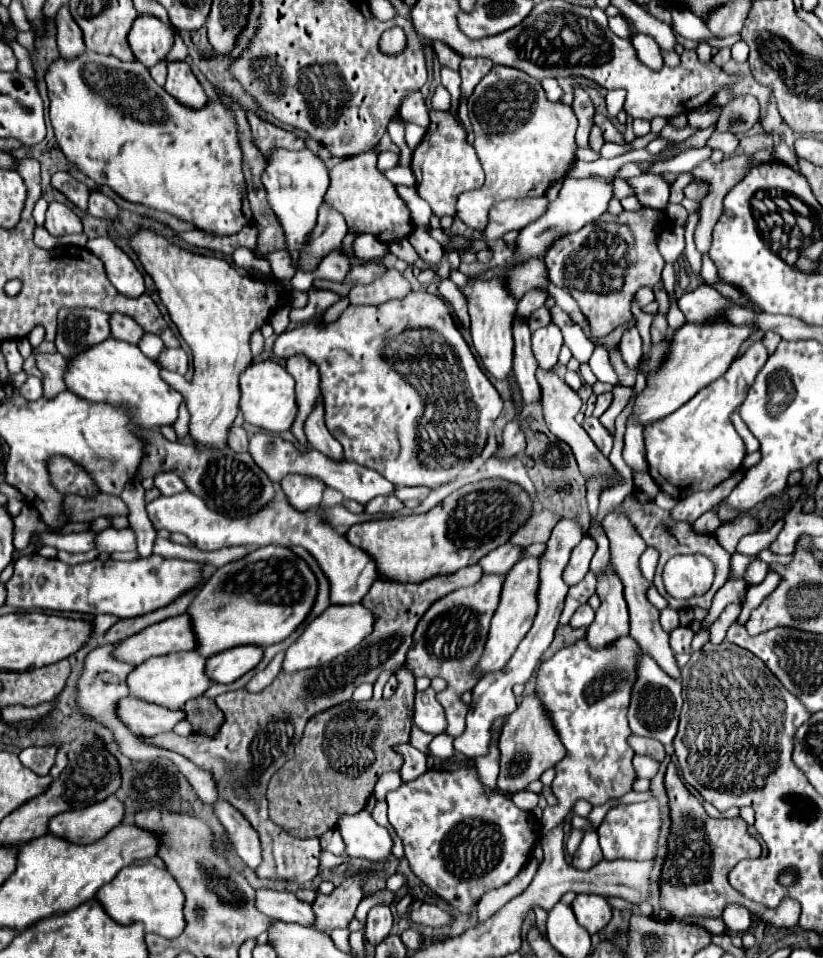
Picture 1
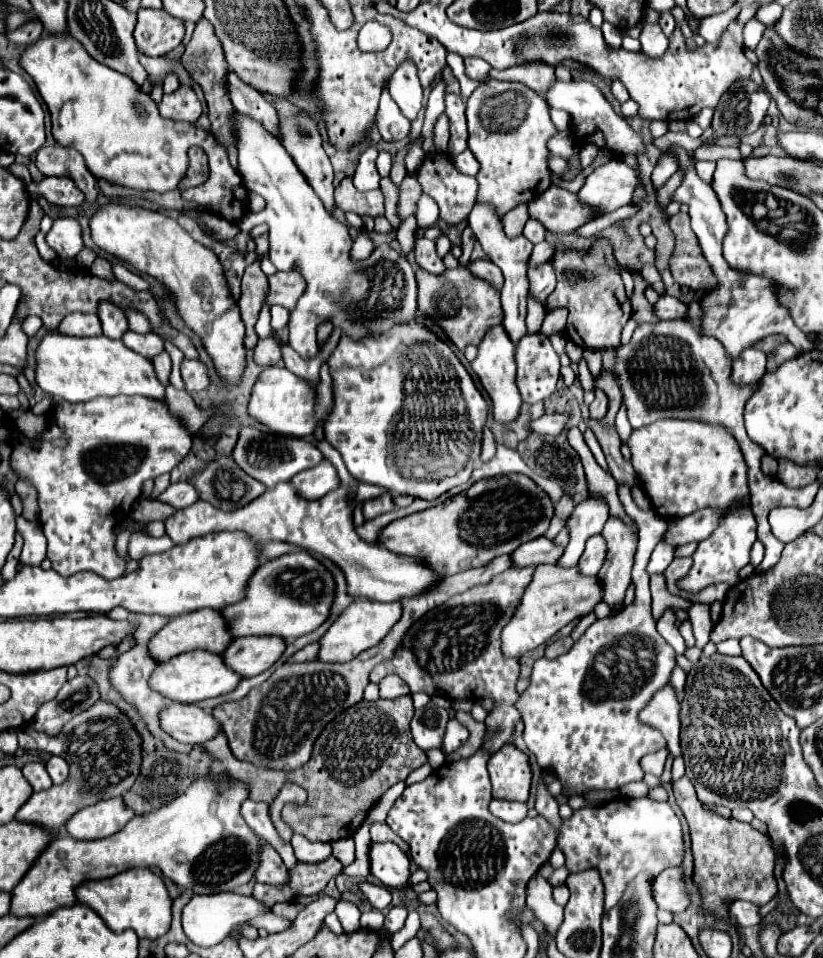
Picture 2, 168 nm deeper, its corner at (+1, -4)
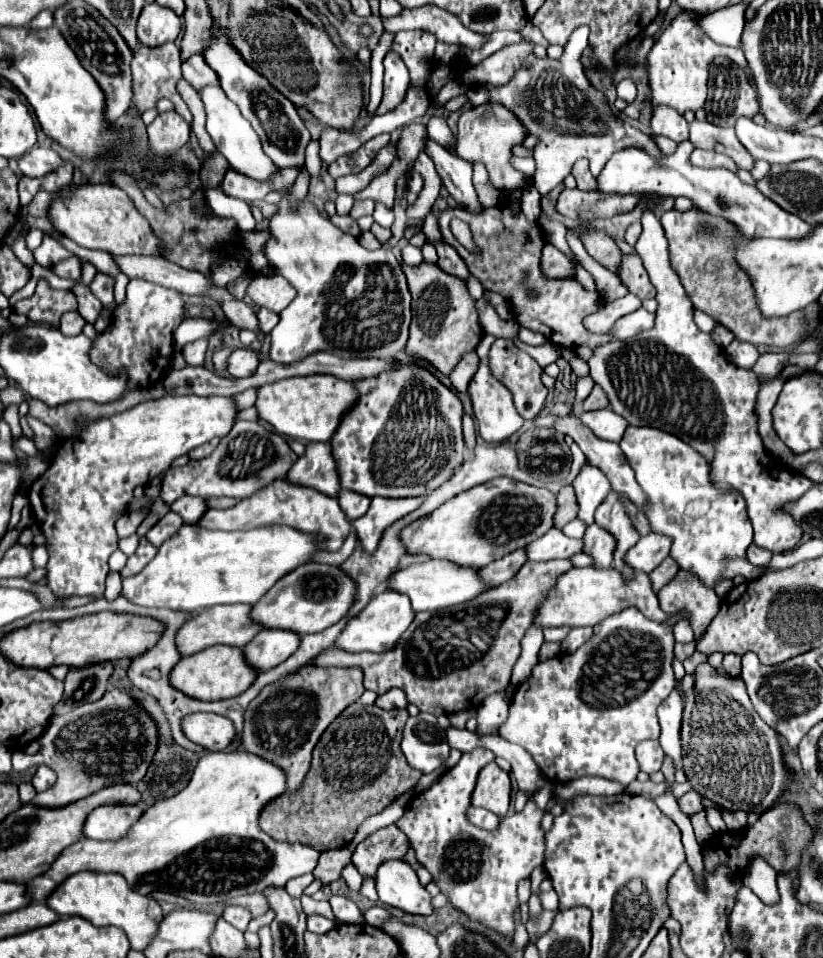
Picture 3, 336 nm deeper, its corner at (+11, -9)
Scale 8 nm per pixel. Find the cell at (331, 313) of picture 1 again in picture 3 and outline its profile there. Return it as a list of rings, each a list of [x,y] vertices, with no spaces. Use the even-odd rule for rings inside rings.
[[[314,374],[262,384],[256,388],[256,396],[258,398],[254,406],[258,410],[258,416],[272,424],[278,434],[304,442],[328,442],[338,428],[342,414],[358,398],[358,392],[346,380],[340,380],[330,374]]]

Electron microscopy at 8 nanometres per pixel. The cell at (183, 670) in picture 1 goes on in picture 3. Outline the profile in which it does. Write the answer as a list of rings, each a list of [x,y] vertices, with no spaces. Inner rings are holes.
[[[212,646],[196,654],[190,654],[186,658],[180,658],[180,662],[168,674],[168,682],[174,690],[186,694],[188,698],[204,700],[204,702],[234,698],[242,694],[242,690],[246,690],[246,686],[250,686],[254,678],[256,678],[256,670],[252,670],[244,662],[240,648],[232,648],[232,646]]]

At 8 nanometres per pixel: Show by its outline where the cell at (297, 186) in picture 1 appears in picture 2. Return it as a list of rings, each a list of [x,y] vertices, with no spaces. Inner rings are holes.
[[[236,109],[232,111],[232,127],[234,127],[234,137],[236,137],[236,147],[238,147],[238,173],[250,191],[266,199],[266,209],[260,213],[246,215],[240,221],[240,225],[268,223],[270,225],[268,259],[276,265],[278,271],[298,271],[308,283],[304,295],[298,299],[296,309],[290,313],[290,321],[288,321],[290,341],[288,343],[304,359],[310,359],[316,355],[316,327],[324,321],[330,321],[334,327],[340,327],[342,333],[346,333],[352,339],[386,333],[394,325],[410,323],[416,315],[418,303],[416,303],[414,269],[410,267],[408,259],[390,245],[378,245],[376,253],[362,259],[362,263],[354,261],[350,257],[352,237],[348,233],[348,225],[336,221],[328,211],[324,211],[324,203],[314,193],[314,189],[308,185],[306,177],[294,165],[292,157],[286,153],[280,141],[272,137],[272,133],[268,133],[258,121],[252,121],[252,117],[244,117]]]

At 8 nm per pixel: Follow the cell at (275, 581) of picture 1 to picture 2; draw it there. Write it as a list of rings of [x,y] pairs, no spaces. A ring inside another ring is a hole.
[[[308,551],[288,553],[260,565],[248,583],[246,597],[240,603],[224,607],[222,615],[234,637],[280,635],[290,641],[318,629],[328,619],[334,591],[332,573],[318,559]]]

